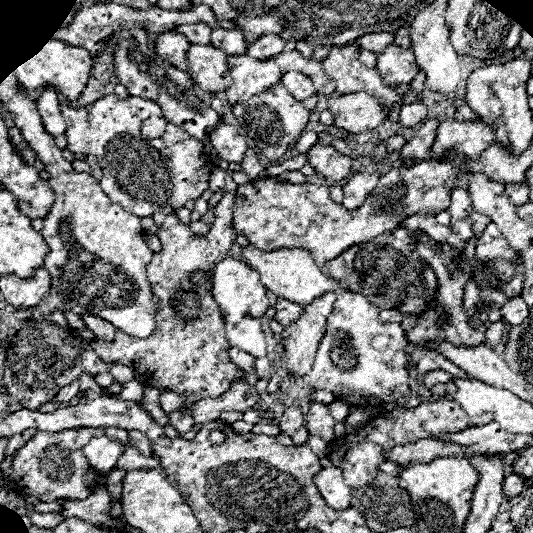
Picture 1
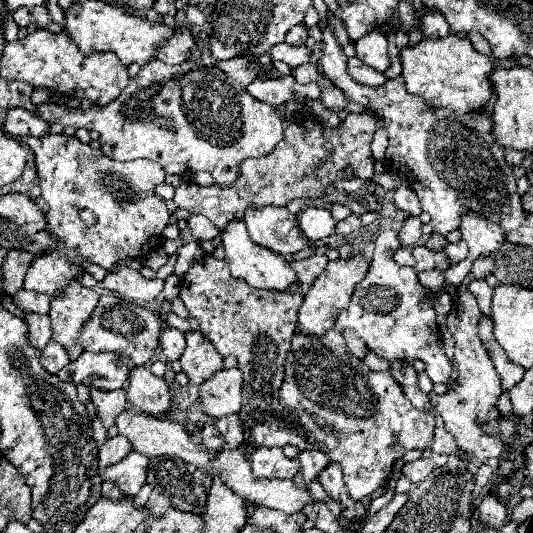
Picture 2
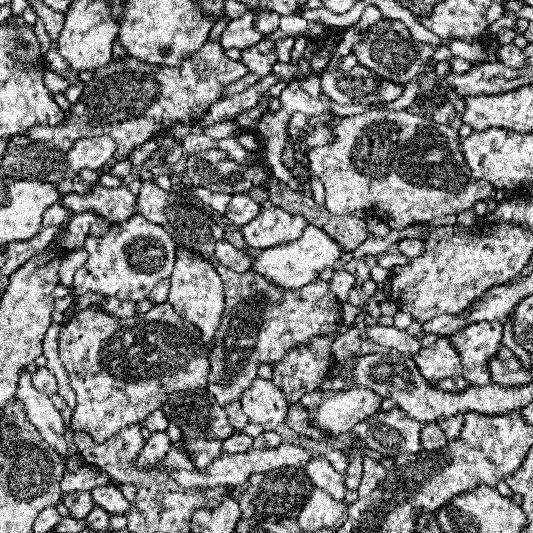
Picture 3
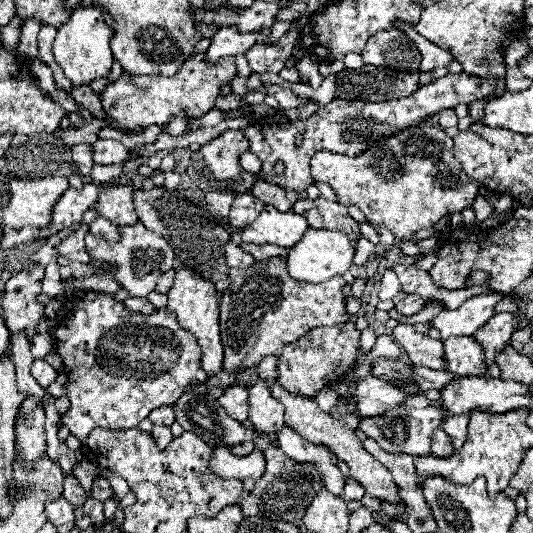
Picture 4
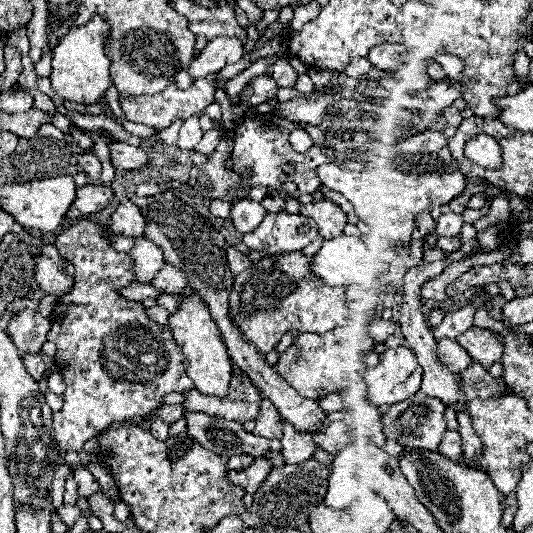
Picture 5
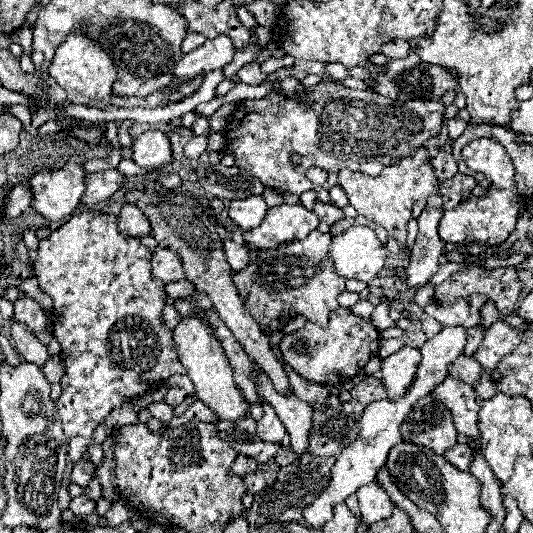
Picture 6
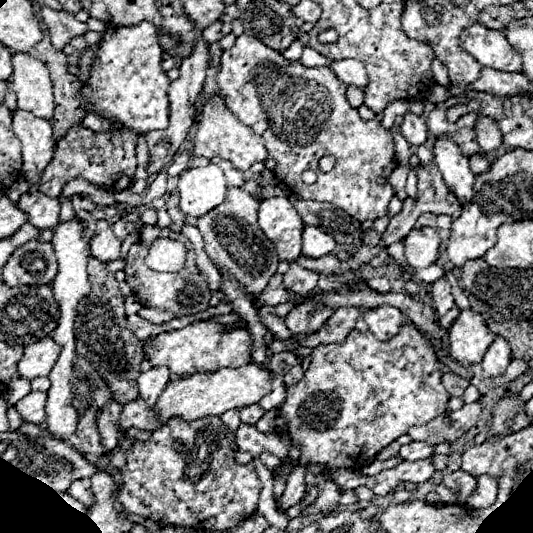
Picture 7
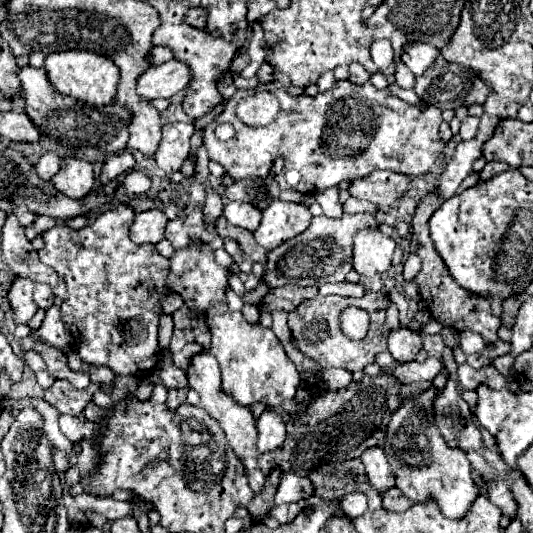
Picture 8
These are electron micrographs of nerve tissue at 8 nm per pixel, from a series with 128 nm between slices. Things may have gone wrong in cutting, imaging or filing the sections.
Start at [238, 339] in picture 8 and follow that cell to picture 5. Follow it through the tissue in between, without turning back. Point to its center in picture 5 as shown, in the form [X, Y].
[296, 447]

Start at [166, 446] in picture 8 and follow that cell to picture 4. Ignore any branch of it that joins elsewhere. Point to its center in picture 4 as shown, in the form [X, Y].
[172, 484]

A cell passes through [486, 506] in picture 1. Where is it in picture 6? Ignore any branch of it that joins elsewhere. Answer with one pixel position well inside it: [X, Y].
[37, 450]

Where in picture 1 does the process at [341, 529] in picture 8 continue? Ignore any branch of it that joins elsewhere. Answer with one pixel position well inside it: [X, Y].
[395, 64]

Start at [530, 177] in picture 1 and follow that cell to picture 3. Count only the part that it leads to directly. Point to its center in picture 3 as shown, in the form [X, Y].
[112, 500]

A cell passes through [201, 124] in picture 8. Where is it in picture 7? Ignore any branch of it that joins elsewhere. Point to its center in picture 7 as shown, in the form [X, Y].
[402, 156]

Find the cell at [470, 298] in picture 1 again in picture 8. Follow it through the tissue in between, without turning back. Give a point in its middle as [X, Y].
[114, 287]

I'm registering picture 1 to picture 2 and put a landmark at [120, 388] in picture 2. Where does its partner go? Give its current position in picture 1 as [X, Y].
[318, 84]

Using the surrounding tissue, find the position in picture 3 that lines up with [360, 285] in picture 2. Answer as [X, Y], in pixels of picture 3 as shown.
[172, 247]

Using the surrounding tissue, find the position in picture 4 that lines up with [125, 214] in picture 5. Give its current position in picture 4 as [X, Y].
[126, 208]

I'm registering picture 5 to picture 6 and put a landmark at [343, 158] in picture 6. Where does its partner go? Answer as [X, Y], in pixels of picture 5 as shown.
[342, 164]

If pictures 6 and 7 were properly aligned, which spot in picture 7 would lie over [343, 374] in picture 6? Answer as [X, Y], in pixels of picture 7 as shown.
[137, 295]

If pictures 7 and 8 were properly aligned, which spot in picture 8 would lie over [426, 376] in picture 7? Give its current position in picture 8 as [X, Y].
[74, 240]

